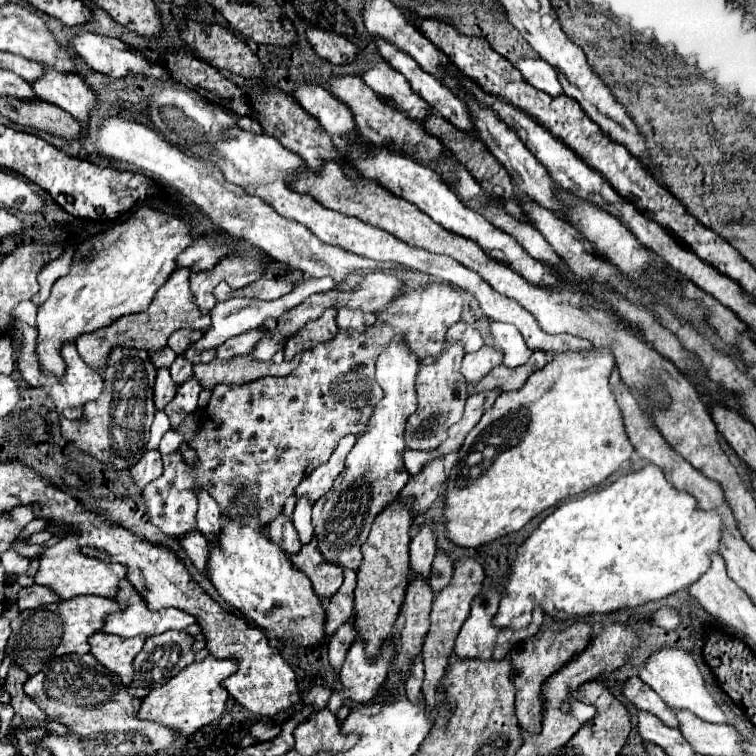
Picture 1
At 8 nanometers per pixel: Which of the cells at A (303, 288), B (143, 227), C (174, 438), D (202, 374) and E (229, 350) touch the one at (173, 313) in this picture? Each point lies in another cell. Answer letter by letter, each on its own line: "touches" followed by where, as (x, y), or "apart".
A: touches (210, 322)
B: touches (130, 313)
C: apart
D: apart
E: apart

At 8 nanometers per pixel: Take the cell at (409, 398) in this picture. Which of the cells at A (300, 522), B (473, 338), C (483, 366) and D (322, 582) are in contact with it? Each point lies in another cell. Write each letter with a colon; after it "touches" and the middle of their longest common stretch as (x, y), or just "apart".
A: touches (311, 522)
B: apart
C: apart
D: touches (323, 555)

